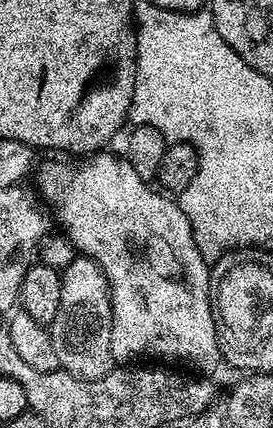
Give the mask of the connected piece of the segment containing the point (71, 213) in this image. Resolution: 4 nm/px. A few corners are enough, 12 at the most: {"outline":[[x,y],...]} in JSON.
{"outline":[[99,152],[38,193],[111,289],[111,356],[221,366],[178,201]]}

